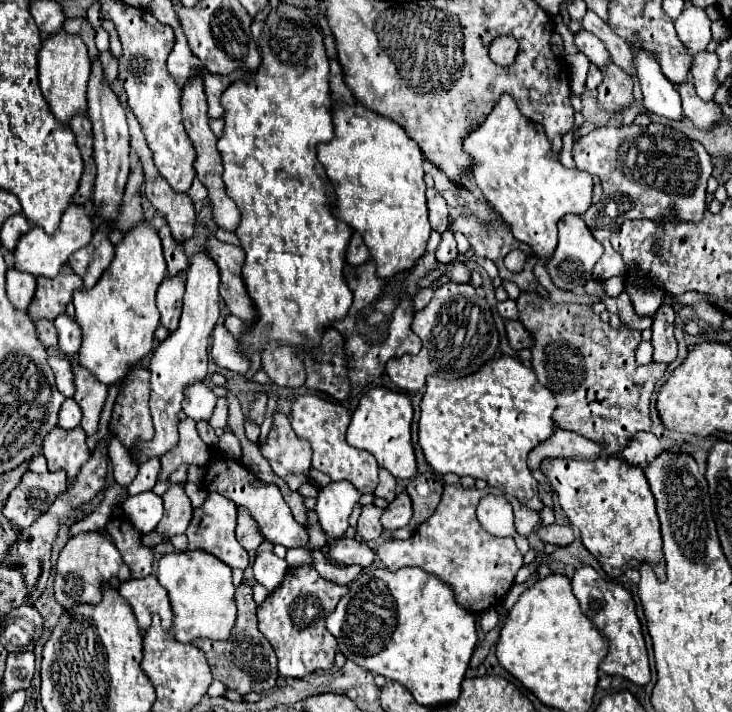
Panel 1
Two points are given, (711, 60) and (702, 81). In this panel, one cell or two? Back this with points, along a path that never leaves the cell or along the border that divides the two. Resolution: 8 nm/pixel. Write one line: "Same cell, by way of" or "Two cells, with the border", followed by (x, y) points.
Same cell, by way of (705, 71)

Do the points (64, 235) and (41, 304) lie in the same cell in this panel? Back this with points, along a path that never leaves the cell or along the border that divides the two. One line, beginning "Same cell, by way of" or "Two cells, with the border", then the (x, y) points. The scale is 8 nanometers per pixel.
Two cells, with the border (36, 278), (55, 278), (55, 276), (58, 276), (59, 270), (66, 263), (68, 263)

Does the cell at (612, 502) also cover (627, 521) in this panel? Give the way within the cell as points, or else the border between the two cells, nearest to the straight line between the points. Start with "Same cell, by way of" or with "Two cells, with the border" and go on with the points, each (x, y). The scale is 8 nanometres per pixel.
Same cell, by way of (623, 510)

